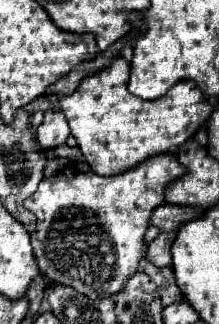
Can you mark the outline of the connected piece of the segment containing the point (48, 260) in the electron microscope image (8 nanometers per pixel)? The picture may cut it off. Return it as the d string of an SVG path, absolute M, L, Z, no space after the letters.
M169 152L143 160L131 172L121 176L97 176L95 172L71 172L71 164L51 178L43 178L37 192L25 200L25 208L37 216L37 230L31 234L33 254L41 274L55 282L75 288L87 298L109 298L125 286L125 280L137 272L137 262L145 256L145 230L149 228L151 210L163 204L163 188L185 174L185 166Z

